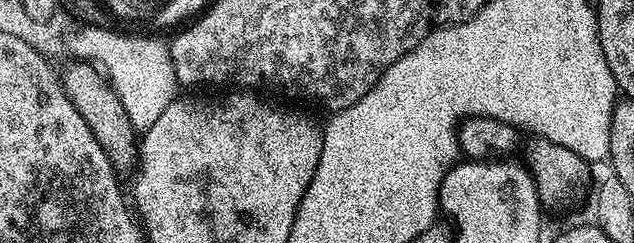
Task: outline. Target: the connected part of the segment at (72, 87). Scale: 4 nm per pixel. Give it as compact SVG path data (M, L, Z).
M73 63L73 66L63 73L63 84L66 95L71 99L71 103L75 103L79 115L87 119L87 127L91 127L95 139L99 139L114 169L132 170L139 157L139 141L135 136L133 125L127 119L127 111L123 103L117 98L116 91L101 70L88 63Z

